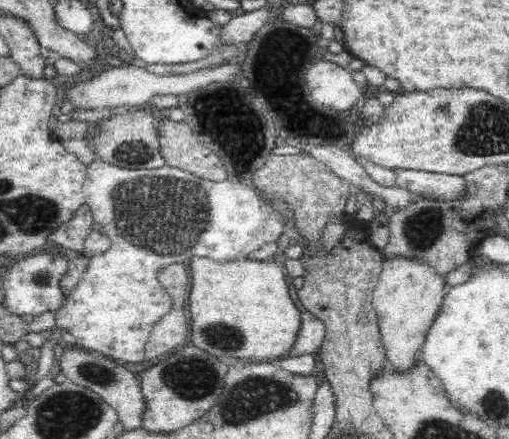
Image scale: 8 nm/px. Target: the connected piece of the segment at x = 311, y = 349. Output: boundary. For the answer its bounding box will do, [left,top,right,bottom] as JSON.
[286,274,326,356]

